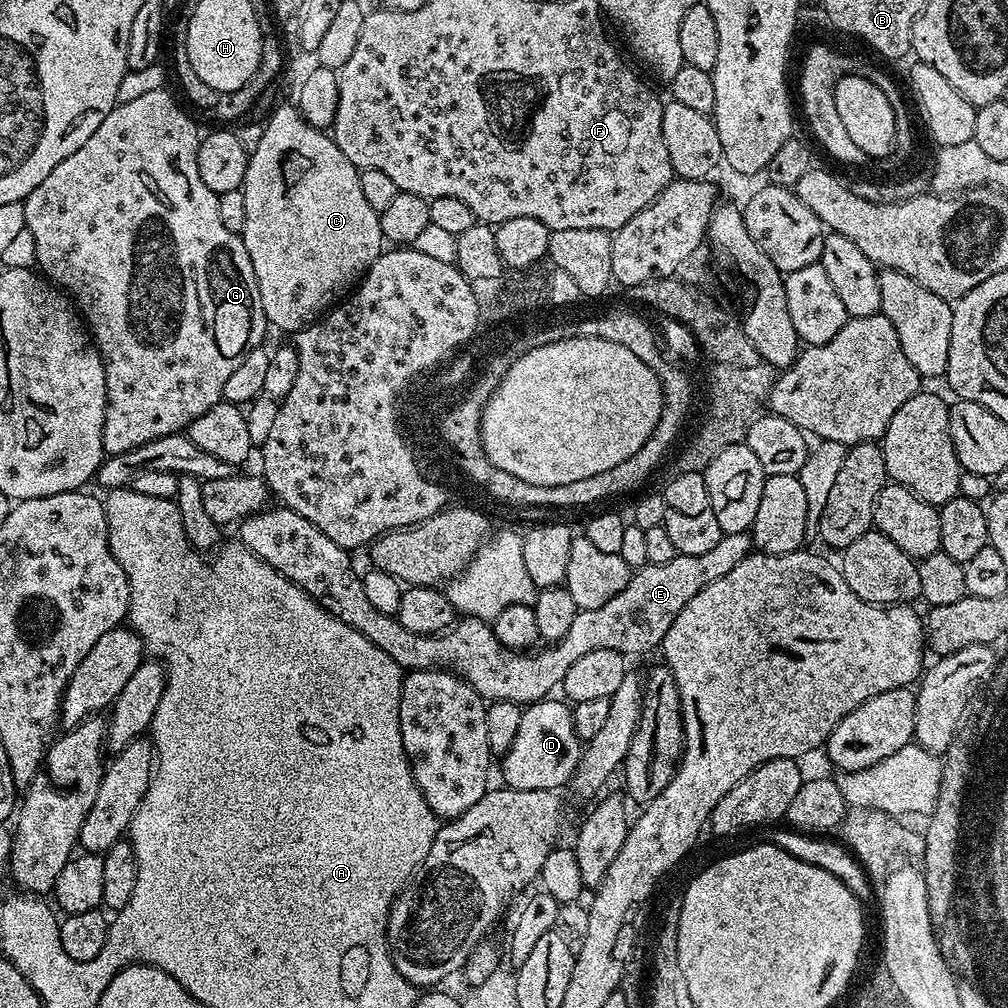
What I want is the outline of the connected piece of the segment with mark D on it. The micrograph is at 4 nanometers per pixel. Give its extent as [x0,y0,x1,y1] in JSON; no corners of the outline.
[502,699,582,790]

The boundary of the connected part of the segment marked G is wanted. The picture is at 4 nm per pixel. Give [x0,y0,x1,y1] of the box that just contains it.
[23,88,269,456]

